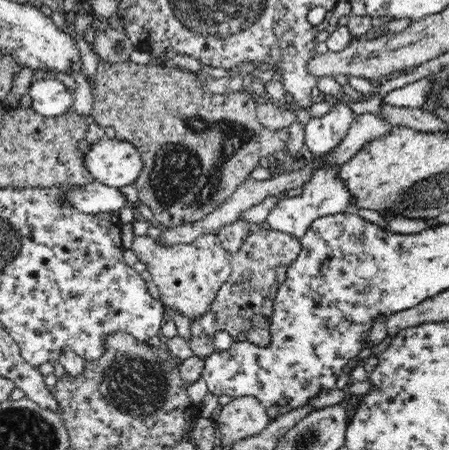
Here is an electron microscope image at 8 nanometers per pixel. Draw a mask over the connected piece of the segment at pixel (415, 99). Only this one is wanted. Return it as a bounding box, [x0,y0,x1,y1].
[382,78,433,108]

